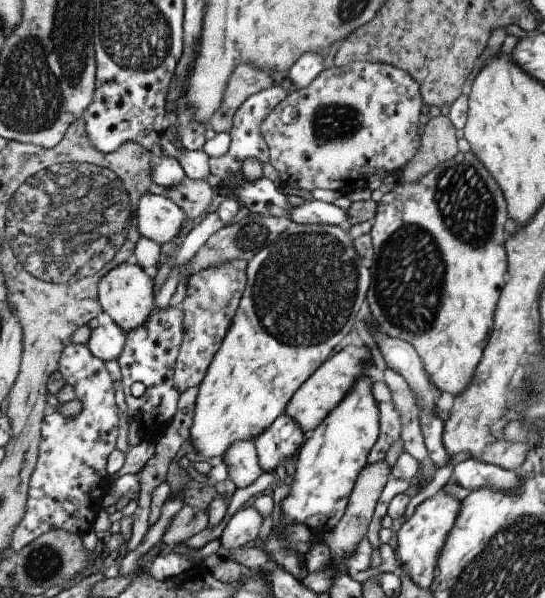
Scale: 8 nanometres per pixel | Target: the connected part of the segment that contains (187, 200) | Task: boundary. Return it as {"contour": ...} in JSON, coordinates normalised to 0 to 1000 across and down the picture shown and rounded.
{"contour":[[[341,294],[325,308],[301,318],[301,328],[321,339],[345,366],[356,366],[356,363],[382,356],[389,323],[391,319],[378,301],[354,301]]]}

